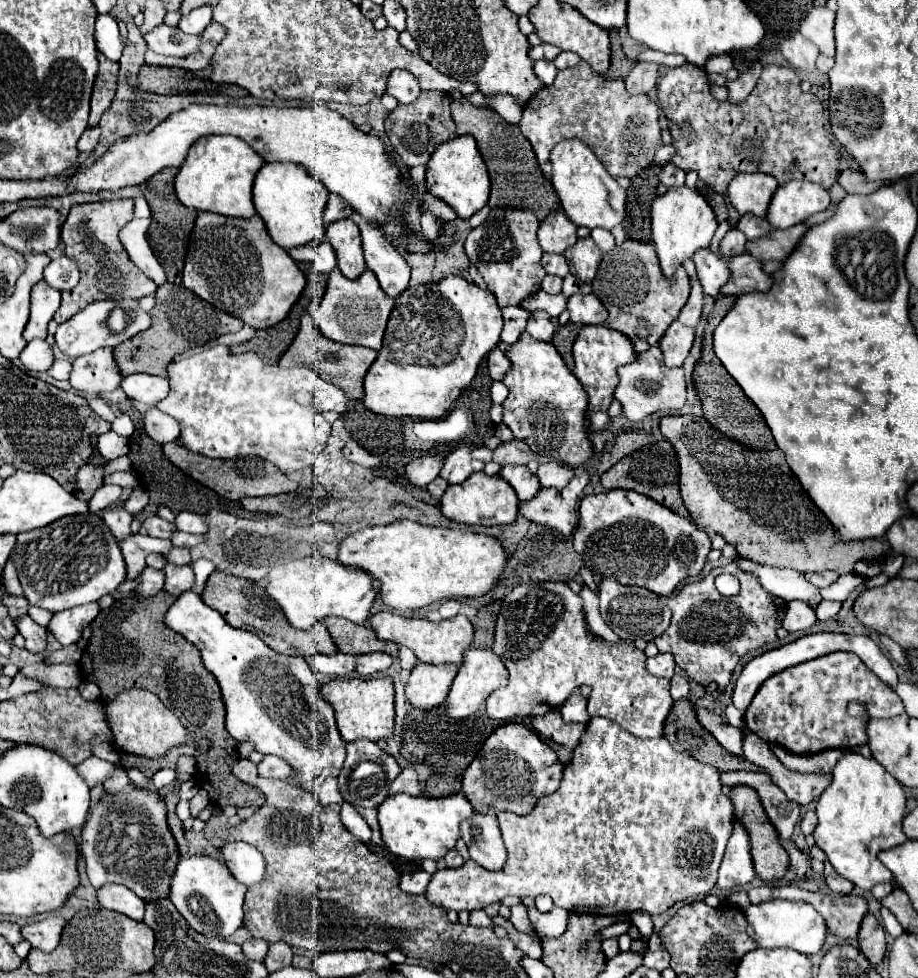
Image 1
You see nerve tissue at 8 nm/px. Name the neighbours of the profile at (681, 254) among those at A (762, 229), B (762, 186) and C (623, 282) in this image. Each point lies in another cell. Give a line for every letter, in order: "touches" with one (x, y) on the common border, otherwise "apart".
A: apart
B: apart
C: touches (659, 263)

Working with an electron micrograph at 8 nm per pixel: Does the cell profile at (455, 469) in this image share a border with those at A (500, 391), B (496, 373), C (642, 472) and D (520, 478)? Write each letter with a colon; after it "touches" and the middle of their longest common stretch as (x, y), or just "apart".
A: apart
B: apart
C: apart
D: apart

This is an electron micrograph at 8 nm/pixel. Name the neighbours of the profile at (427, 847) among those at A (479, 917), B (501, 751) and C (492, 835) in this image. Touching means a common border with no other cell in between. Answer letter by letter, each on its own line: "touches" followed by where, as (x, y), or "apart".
A: apart
B: touches (468, 800)
C: touches (462, 821)

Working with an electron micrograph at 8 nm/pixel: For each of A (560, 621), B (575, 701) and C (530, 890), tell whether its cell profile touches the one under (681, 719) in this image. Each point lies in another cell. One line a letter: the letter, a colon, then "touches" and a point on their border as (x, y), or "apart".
A: touches (666, 718)
B: apart
C: touches (690, 756)

